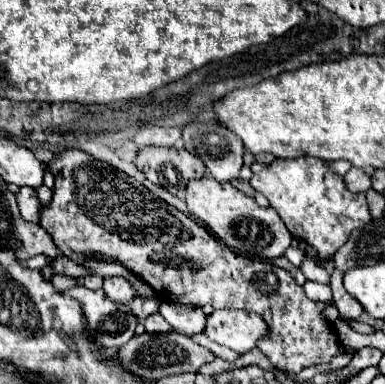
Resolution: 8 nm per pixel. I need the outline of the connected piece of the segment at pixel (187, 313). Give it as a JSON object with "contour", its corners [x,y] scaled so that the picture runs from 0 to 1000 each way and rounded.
{"contour":[[[418,789],[413,815],[449,852],[449,862],[475,872],[506,872],[532,857],[532,815],[522,799],[465,794],[465,789]]]}

